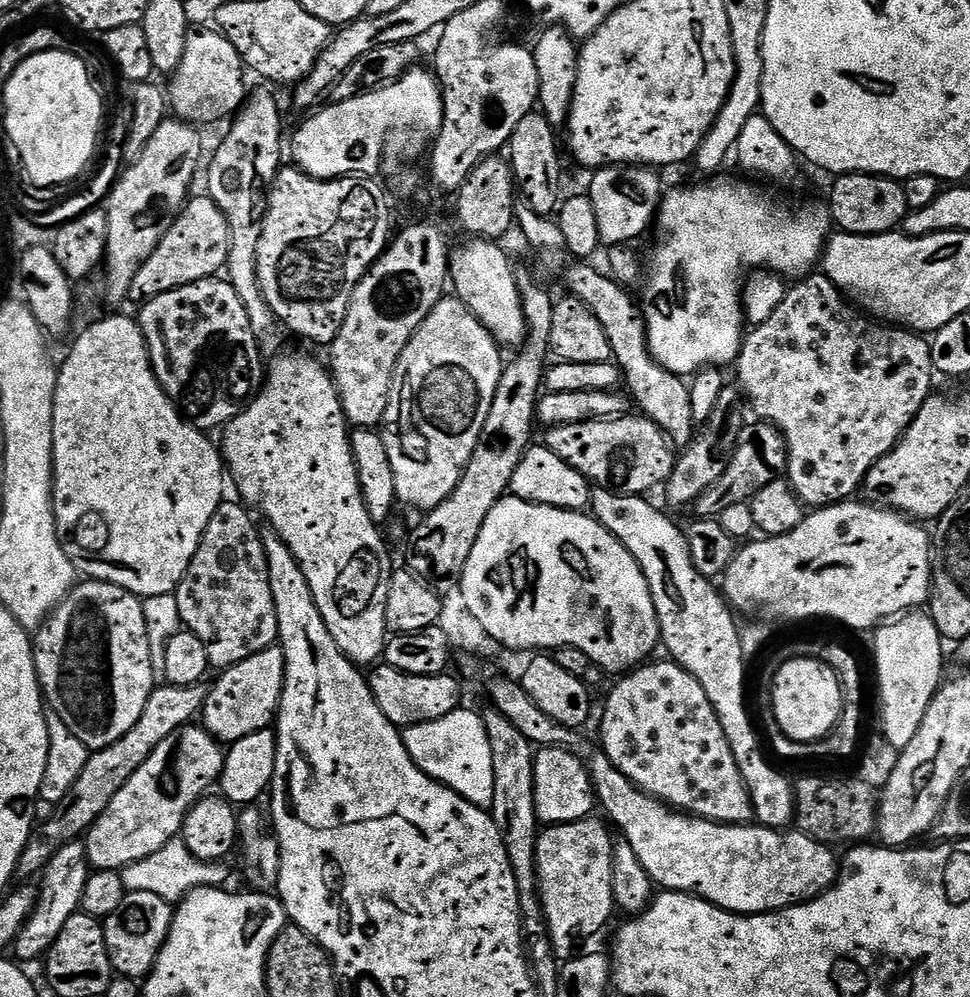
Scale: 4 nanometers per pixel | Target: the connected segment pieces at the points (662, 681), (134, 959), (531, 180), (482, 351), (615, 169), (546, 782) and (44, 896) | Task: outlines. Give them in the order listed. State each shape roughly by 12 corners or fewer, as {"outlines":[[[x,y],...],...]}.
{"outlines":[[[675,660],[617,679],[599,747],[677,812],[749,823],[702,682]],[[128,892],[103,921],[113,969],[147,977],[173,905]],[[533,110],[506,145],[523,203],[552,216],[560,196],[557,129]],[[455,298],[402,350],[382,435],[401,505],[450,498],[505,361]],[[642,164],[591,173],[601,245],[653,227],[661,173]],[[566,748],[535,753],[541,825],[587,820],[598,797],[587,766]],[[62,846],[38,880],[33,912],[14,941],[17,961],[47,957],[80,911],[90,865]]]}

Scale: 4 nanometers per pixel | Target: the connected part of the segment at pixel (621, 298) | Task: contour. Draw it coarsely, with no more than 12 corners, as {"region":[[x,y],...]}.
{"region":[[576,265],[565,289],[594,310],[639,411],[687,448],[689,381],[650,354],[644,313],[619,279]]}

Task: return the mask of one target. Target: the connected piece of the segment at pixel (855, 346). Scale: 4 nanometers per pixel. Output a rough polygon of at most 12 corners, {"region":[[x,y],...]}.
{"region":[[823,274],[734,361],[809,509],[933,395],[932,345]]}

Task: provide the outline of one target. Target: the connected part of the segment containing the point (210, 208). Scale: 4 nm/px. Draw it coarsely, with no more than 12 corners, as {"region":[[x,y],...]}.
{"region":[[193,195],[138,274],[128,300],[216,276],[230,226]]}

